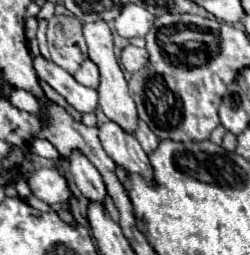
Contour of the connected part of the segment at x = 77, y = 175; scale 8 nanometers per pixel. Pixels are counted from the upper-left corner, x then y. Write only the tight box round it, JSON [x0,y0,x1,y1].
[69,150,107,200]

